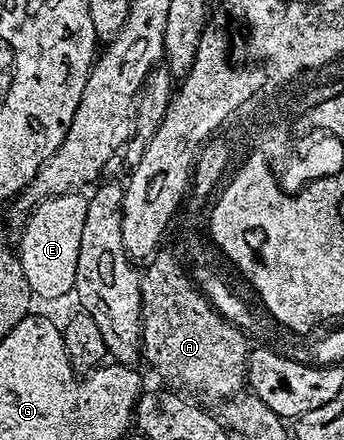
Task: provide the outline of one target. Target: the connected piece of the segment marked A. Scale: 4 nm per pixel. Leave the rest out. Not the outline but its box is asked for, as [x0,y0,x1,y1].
[140,254,249,399]

